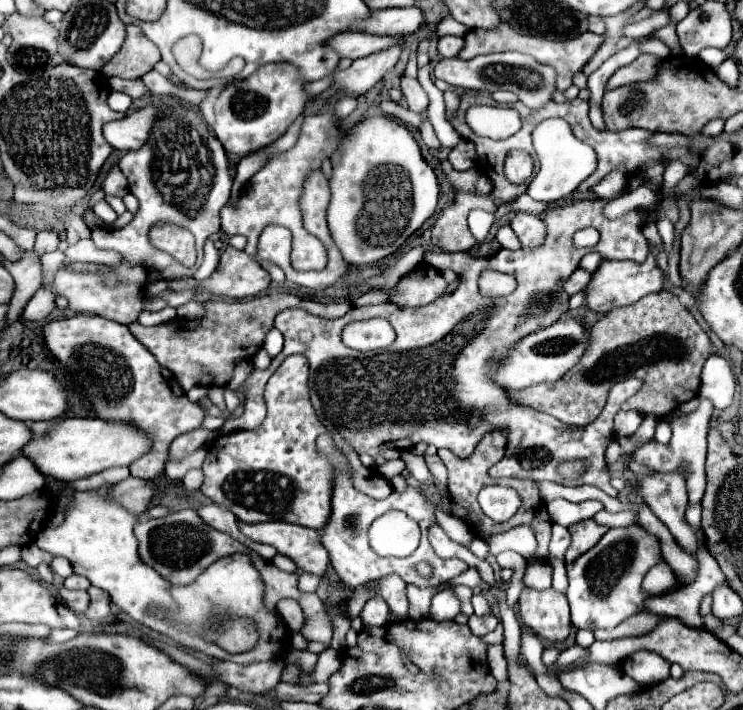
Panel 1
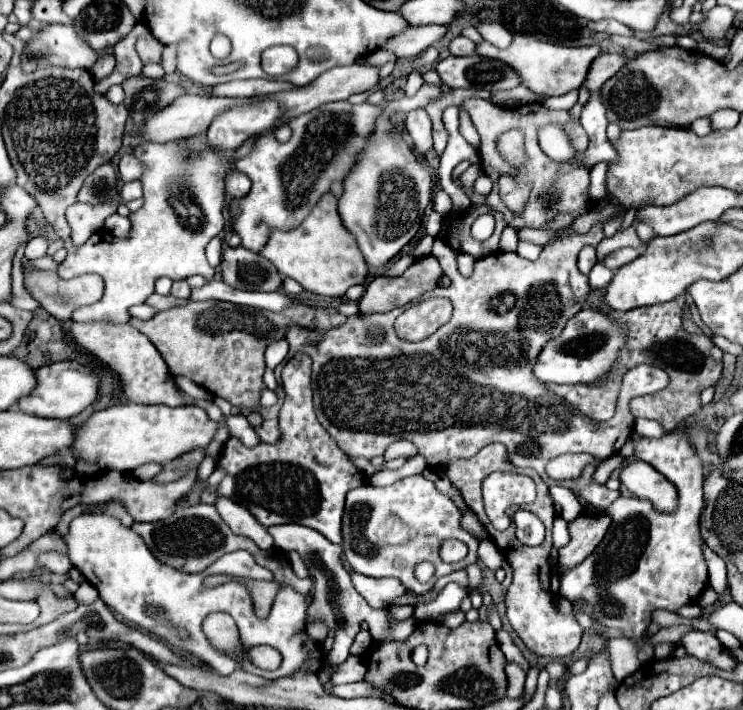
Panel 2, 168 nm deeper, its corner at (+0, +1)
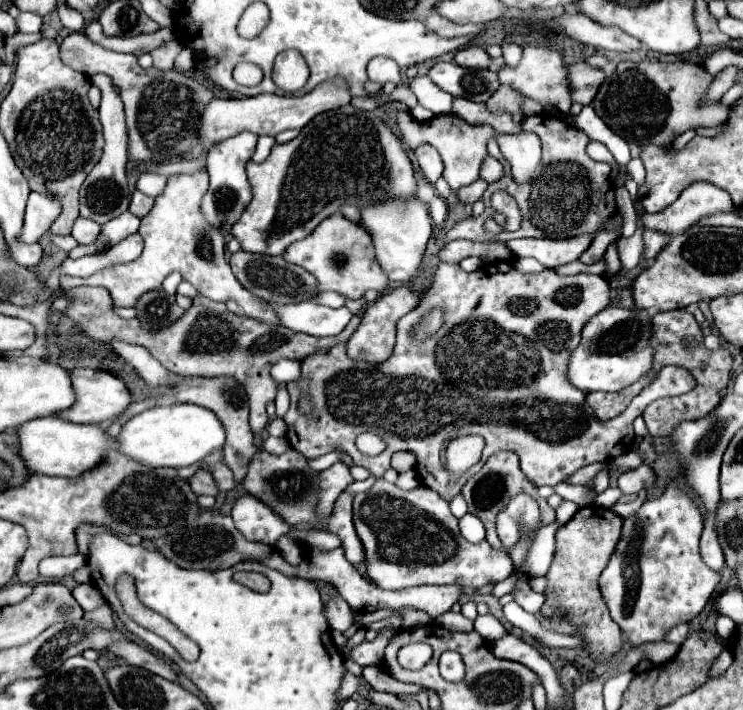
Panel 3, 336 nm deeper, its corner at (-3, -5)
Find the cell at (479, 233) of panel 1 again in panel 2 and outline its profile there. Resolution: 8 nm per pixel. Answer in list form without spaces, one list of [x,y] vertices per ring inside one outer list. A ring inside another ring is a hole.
[[[458,253],[457,254],[457,265],[458,270],[461,274],[464,276],[470,276],[474,270],[474,264],[476,262],[476,259],[467,253]]]

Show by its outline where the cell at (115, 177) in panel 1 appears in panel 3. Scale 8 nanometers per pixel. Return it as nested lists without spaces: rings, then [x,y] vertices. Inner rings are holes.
[[[79,217],[79,219],[75,221],[75,225],[73,225],[73,233],[71,233],[71,235],[77,239],[77,243],[81,243],[81,245],[91,245],[91,243],[97,241],[99,231],[101,231],[101,227],[99,227],[97,223],[93,223],[93,221],[85,219],[85,217]]]

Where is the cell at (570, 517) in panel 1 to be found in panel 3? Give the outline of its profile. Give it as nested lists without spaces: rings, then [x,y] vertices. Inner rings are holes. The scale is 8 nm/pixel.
[[[675,485],[663,497],[649,499],[637,515],[623,521],[621,541],[601,573],[601,593],[613,621],[633,645],[661,641],[679,623],[691,621],[707,605],[719,583],[719,573],[705,567],[699,555],[703,515],[697,503]]]

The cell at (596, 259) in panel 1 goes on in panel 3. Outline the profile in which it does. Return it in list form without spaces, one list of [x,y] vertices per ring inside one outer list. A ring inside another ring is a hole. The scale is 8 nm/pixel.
[[[647,231],[643,239],[645,239],[645,259],[653,259],[661,251],[661,247],[665,247],[665,243],[671,239],[671,235],[661,235],[661,231]]]

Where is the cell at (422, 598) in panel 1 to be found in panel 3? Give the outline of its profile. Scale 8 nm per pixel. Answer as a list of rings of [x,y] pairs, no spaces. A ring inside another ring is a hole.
[[[383,629],[383,633],[381,633],[375,641],[363,641],[363,643],[359,643],[357,647],[353,647],[351,653],[349,653],[349,657],[351,657],[355,663],[363,665],[363,667],[367,667],[367,665],[377,665],[377,661],[383,657],[385,645],[389,643],[389,639],[391,639],[395,633],[397,633],[397,631],[393,631],[393,629]]]

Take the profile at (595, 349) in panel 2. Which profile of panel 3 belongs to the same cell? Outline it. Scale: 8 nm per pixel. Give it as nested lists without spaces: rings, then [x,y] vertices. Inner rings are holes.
[[[607,307],[597,313],[585,327],[579,347],[569,359],[569,381],[583,391],[621,391],[653,367],[651,341],[653,311]]]

